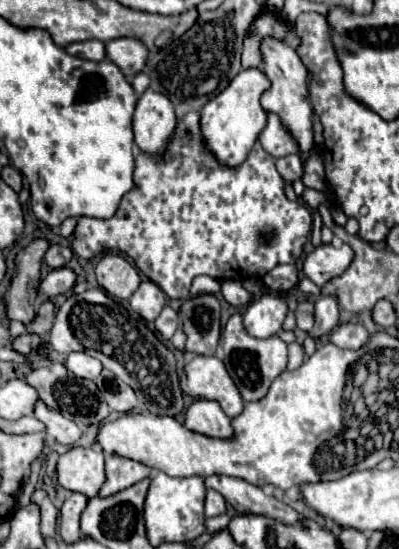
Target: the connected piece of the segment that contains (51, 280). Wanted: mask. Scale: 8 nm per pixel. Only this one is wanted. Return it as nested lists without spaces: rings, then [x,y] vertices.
[[[55,268],[51,270],[39,284],[39,298],[41,300],[49,300],[51,296],[57,294],[65,294],[67,290],[71,290],[75,284],[75,272],[69,268]]]

